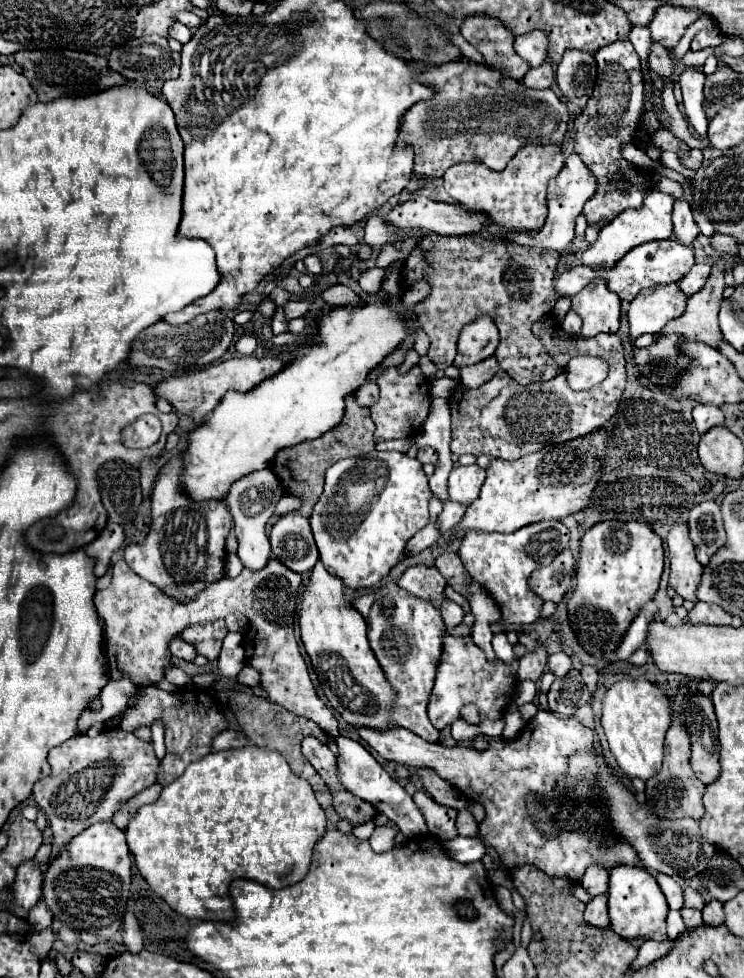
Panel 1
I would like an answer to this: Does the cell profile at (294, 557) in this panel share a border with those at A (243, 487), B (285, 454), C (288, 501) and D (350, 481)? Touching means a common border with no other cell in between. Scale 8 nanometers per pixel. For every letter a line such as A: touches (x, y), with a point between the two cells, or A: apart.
A: touches (270, 545)
B: touches (303, 514)
C: touches (288, 512)
D: touches (313, 538)

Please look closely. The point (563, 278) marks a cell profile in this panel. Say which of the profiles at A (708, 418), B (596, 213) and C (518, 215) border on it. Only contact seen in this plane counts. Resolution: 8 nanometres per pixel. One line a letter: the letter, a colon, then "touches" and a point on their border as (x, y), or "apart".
A: apart
B: apart
C: apart

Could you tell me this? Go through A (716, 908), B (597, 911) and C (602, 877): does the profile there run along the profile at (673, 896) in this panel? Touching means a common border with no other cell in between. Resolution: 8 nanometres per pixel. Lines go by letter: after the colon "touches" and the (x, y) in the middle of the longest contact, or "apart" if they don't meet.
A: apart
B: apart
C: apart

